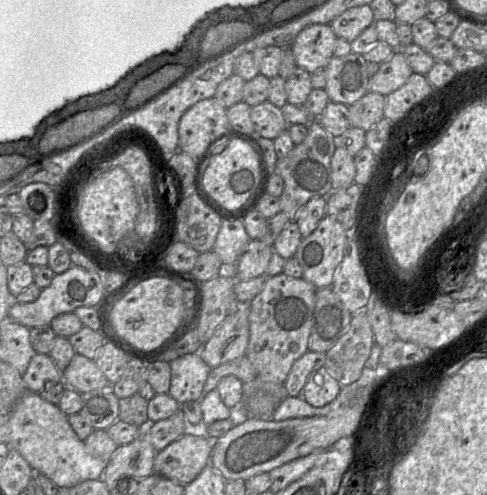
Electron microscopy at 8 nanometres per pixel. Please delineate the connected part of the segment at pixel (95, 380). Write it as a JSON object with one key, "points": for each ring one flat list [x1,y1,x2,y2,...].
{"points":[[77,353,62,372,62,381,67,387,79,393,103,389,111,385,94,360]]}

